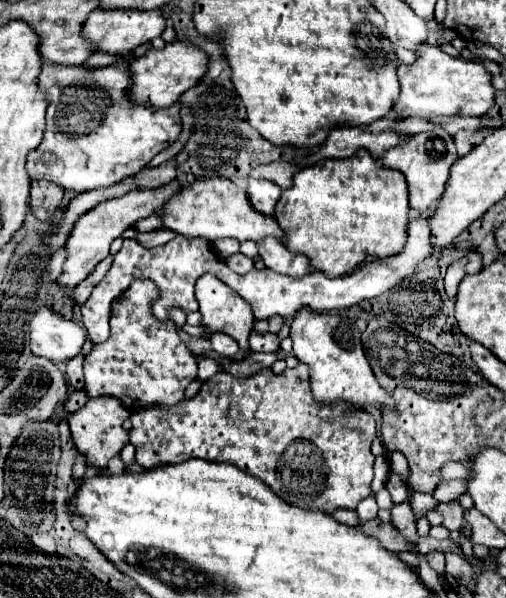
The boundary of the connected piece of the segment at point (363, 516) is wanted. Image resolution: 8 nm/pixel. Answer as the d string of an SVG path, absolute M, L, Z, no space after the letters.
M372 495L366 497L364 501L360 501L360 505L358 505L358 517L360 517L362 523L366 523L370 519L376 519L376 513L378 513L378 505L376 505L376 501L374 501Z

